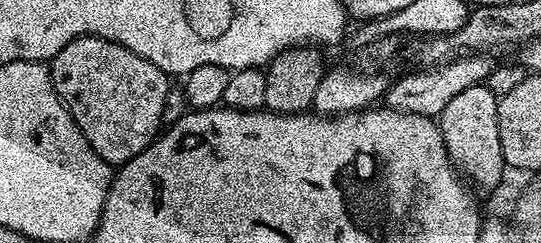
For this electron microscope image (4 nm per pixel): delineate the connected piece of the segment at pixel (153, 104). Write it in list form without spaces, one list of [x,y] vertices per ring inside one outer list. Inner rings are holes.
[[[83,35],[69,41],[61,53],[49,60],[49,66],[57,97],[61,97],[73,121],[77,121],[81,133],[85,133],[85,141],[93,145],[93,153],[97,153],[97,157],[112,165],[122,165],[137,157],[137,153],[144,151],[160,134],[169,77],[145,57],[137,57],[137,53],[113,41],[105,41],[99,35]]]

